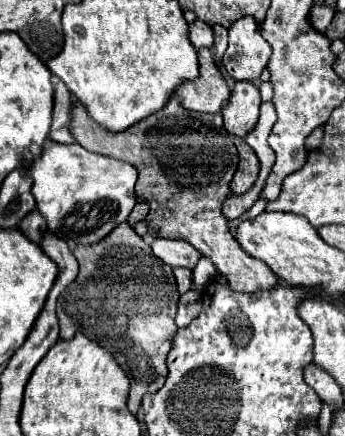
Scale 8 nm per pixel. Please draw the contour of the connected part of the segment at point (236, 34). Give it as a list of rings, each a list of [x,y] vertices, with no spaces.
[[[243,16],[229,28],[229,48],[223,54],[223,66],[233,80],[259,80],[271,58],[271,46],[259,32],[253,16]]]

